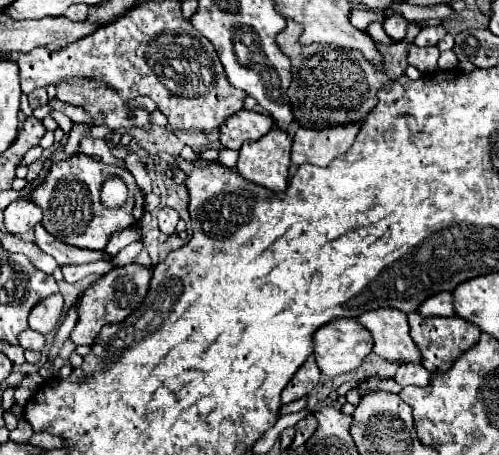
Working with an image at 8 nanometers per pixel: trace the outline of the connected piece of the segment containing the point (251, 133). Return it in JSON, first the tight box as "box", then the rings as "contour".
{"box":[219,109,273,149],"contour":[[[241,109],[233,113],[221,127],[219,127],[219,141],[225,149],[241,149],[243,141],[257,141],[269,133],[273,127],[271,117],[257,111]]]}

